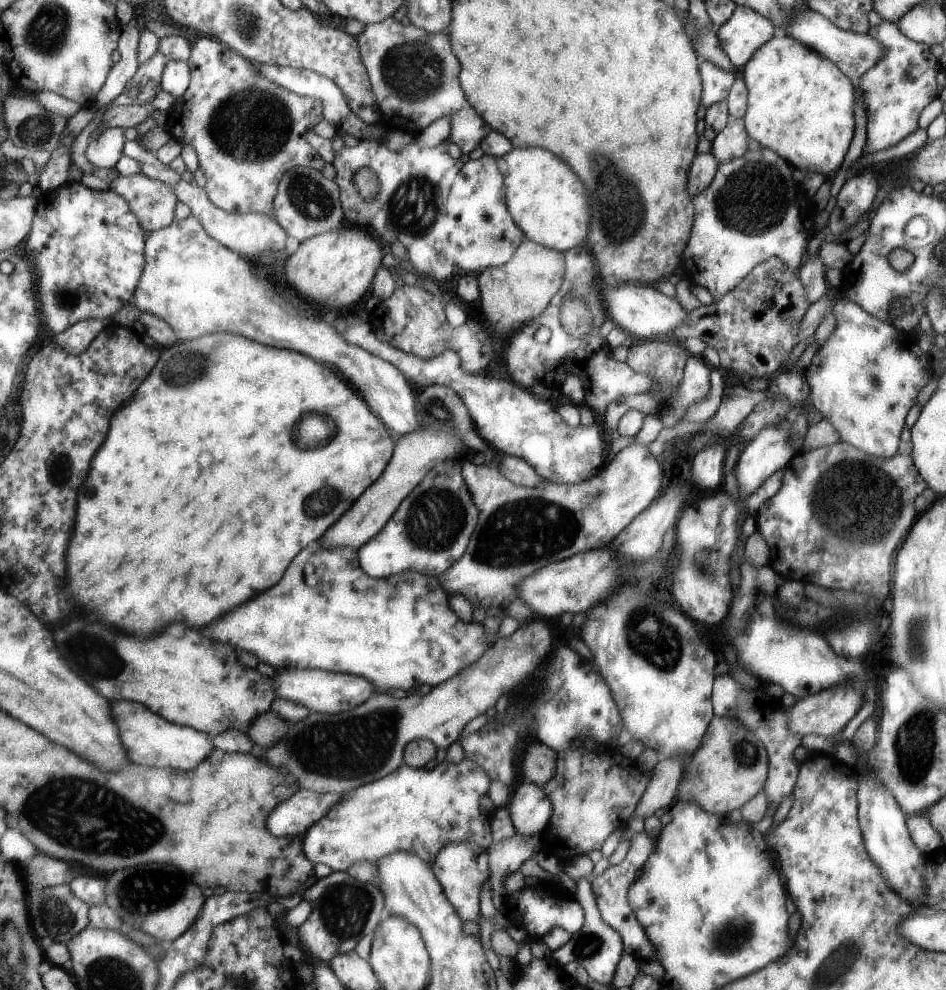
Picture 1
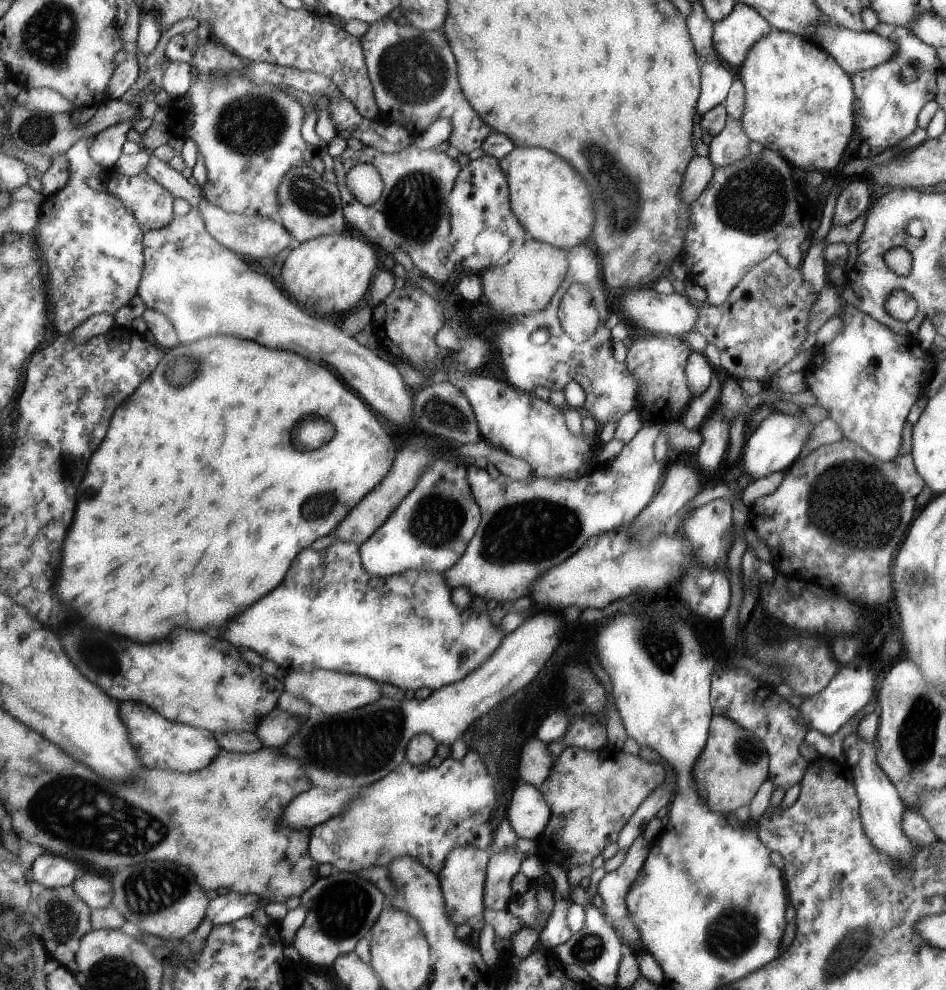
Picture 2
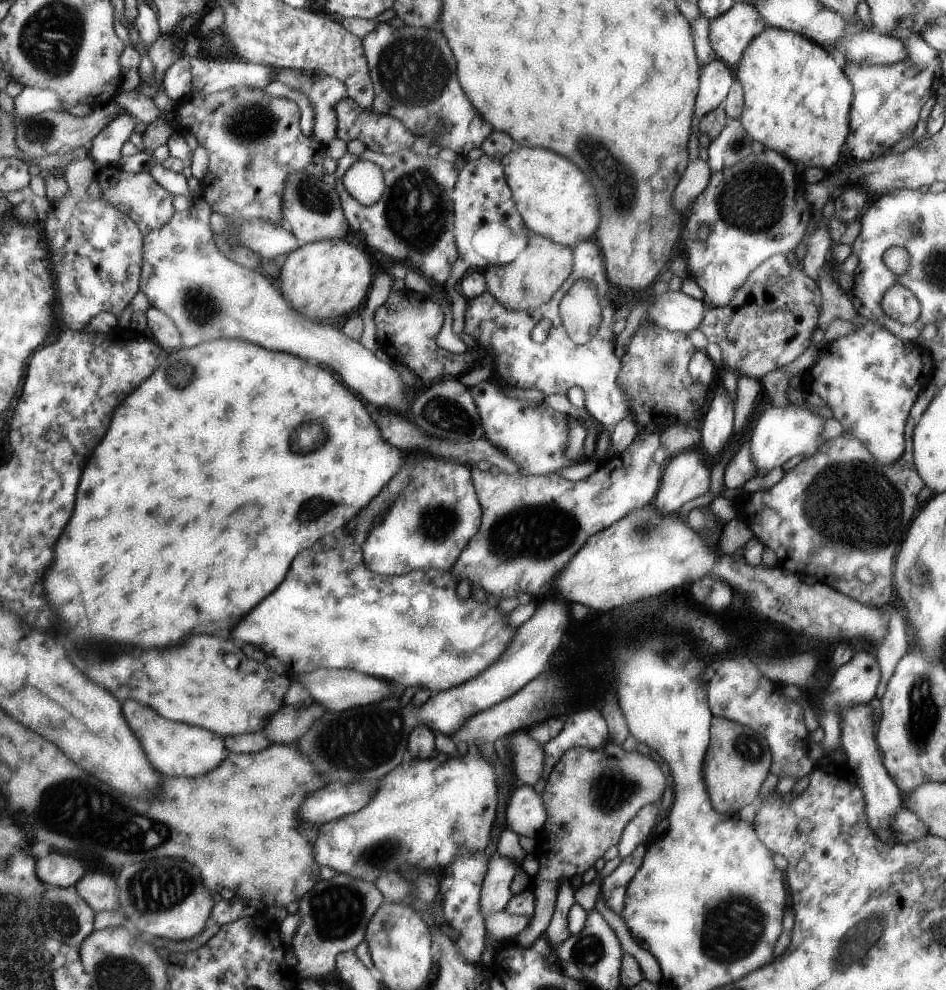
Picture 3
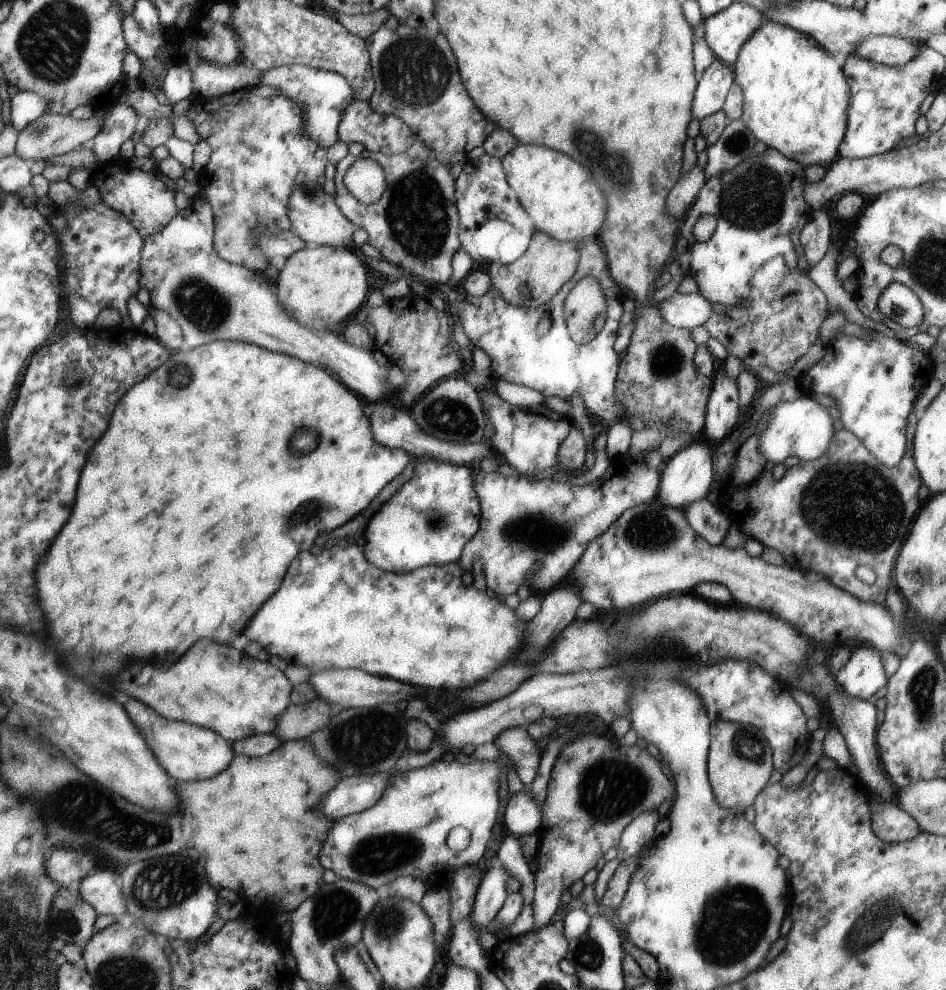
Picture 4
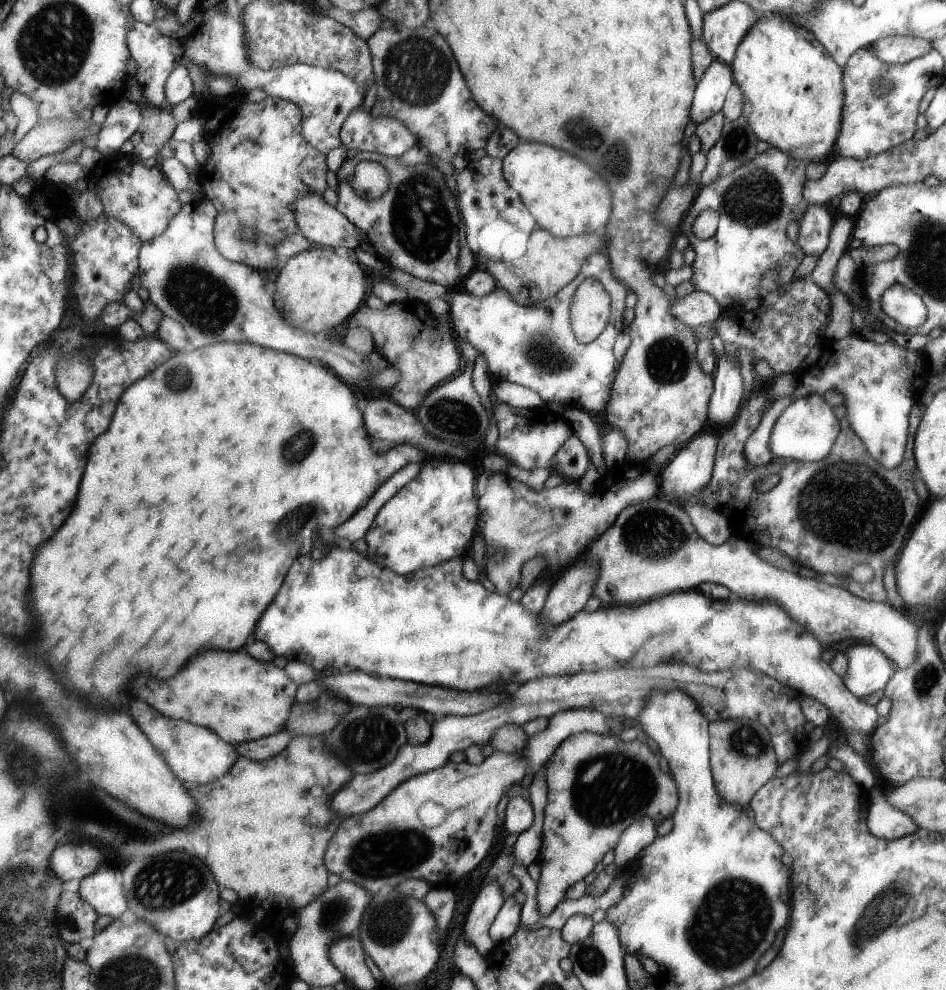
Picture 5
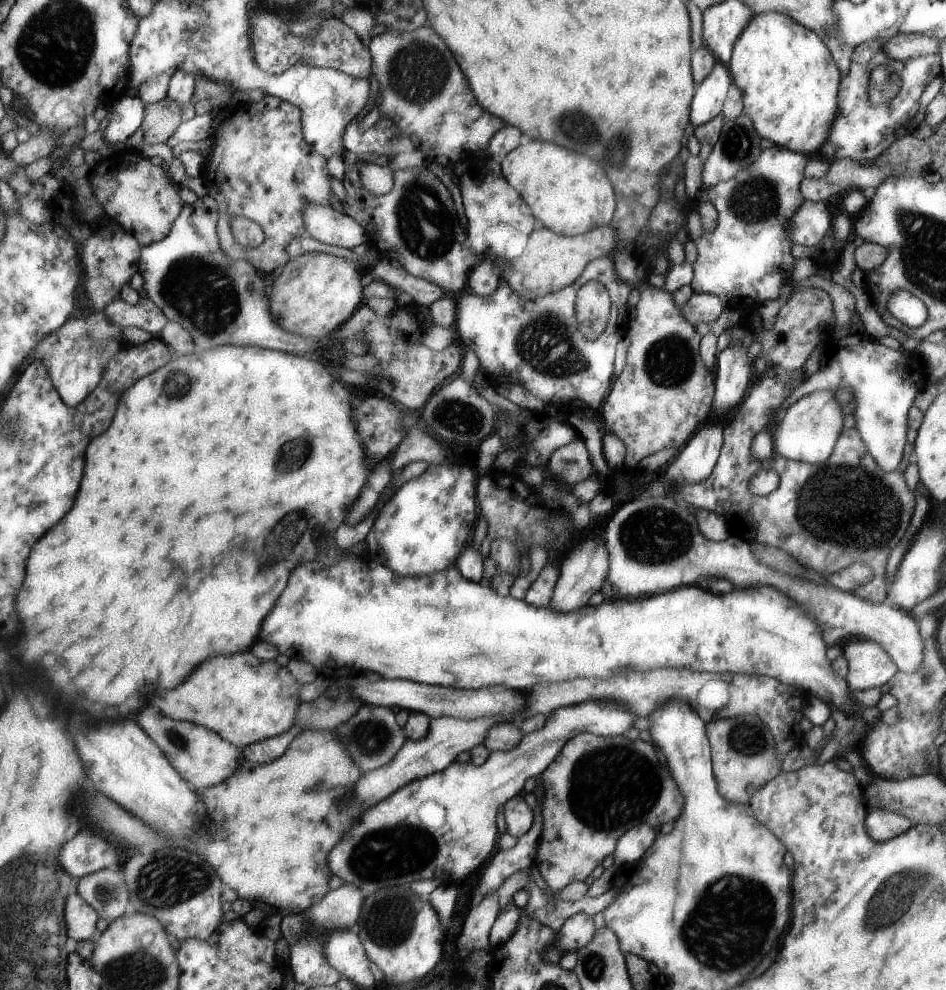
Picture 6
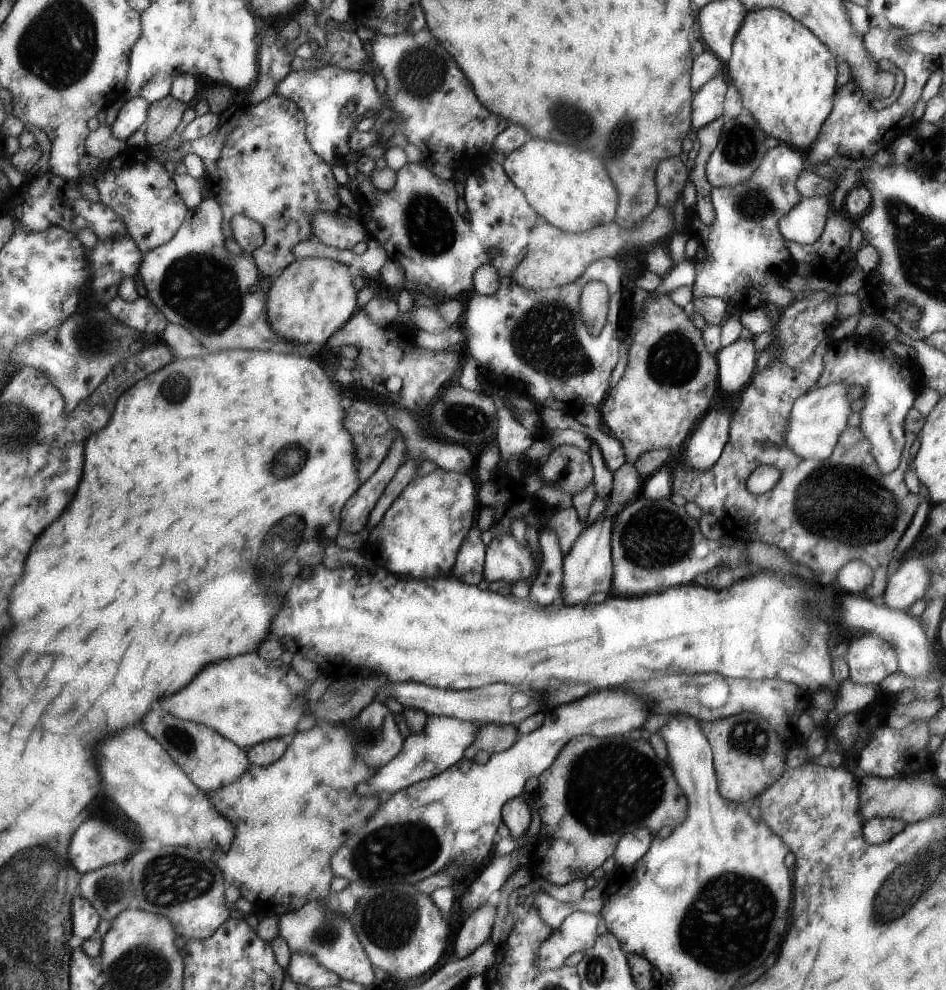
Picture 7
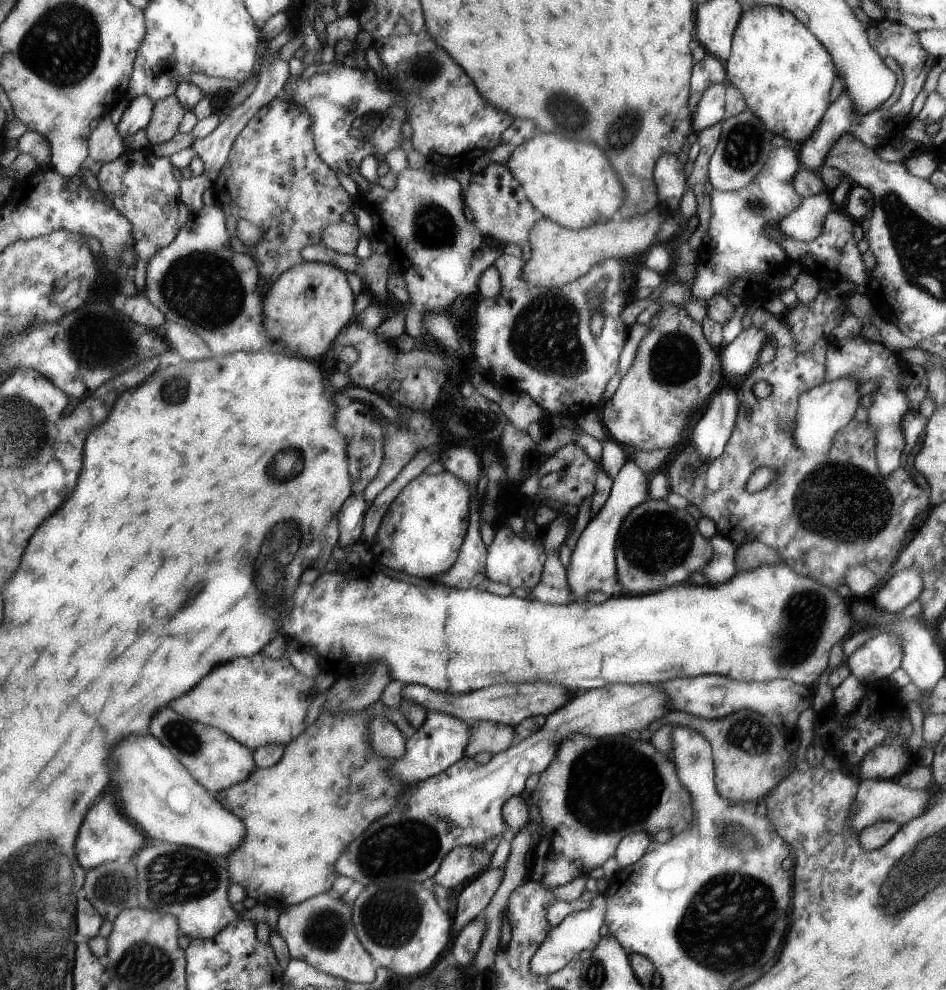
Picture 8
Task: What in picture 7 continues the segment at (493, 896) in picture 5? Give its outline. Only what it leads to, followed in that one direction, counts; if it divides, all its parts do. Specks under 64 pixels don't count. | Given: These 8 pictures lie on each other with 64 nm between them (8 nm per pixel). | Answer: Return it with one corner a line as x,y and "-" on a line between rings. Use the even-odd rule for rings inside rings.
494,900
482,904
478,910
469,913
455,939
455,959
470,956
480,944
490,939
496,923
496,913
497,906

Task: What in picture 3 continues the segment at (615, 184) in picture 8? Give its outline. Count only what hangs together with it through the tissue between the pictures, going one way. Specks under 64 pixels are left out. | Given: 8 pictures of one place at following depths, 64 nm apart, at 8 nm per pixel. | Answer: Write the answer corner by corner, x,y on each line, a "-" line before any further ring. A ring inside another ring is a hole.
541,147
514,148
501,159
513,200
531,236
545,237
570,248
591,239
601,225
598,198
586,174
564,156

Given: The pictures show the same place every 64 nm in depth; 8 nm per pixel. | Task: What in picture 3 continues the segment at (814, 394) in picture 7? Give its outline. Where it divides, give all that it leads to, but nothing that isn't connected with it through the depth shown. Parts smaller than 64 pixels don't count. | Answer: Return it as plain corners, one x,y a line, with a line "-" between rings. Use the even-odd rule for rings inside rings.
788,403
782,408
771,406
766,409
746,439
750,444
750,456
757,473
763,475
780,468
785,462
800,454
805,457
814,456
822,444
825,444
822,438
825,423
826,419
810,412
804,404

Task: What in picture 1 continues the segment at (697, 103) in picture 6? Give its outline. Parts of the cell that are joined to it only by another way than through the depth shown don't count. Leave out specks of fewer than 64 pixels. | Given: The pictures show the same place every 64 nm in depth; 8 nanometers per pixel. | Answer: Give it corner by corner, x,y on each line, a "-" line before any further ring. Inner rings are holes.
703,61
701,76
702,85
705,86
705,92
702,92
702,106
708,109
729,96
735,80
732,72
726,72
712,62

